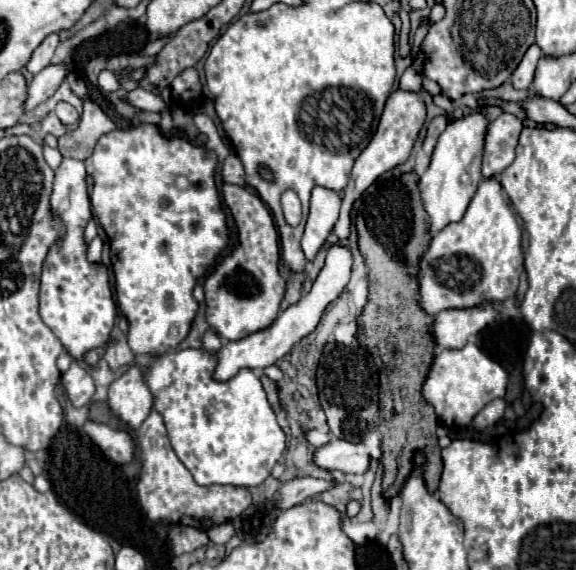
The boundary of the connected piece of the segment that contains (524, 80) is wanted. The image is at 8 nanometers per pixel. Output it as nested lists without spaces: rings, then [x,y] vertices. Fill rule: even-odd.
[[[532,44],[532,46],[528,48],[528,52],[524,54],[522,62],[518,64],[518,68],[514,70],[512,78],[510,78],[510,82],[512,82],[512,86],[514,86],[516,90],[528,90],[528,88],[530,88],[532,76],[534,76],[534,70],[536,70],[536,64],[538,64],[540,58],[542,58],[540,48],[538,48],[536,44]]]

